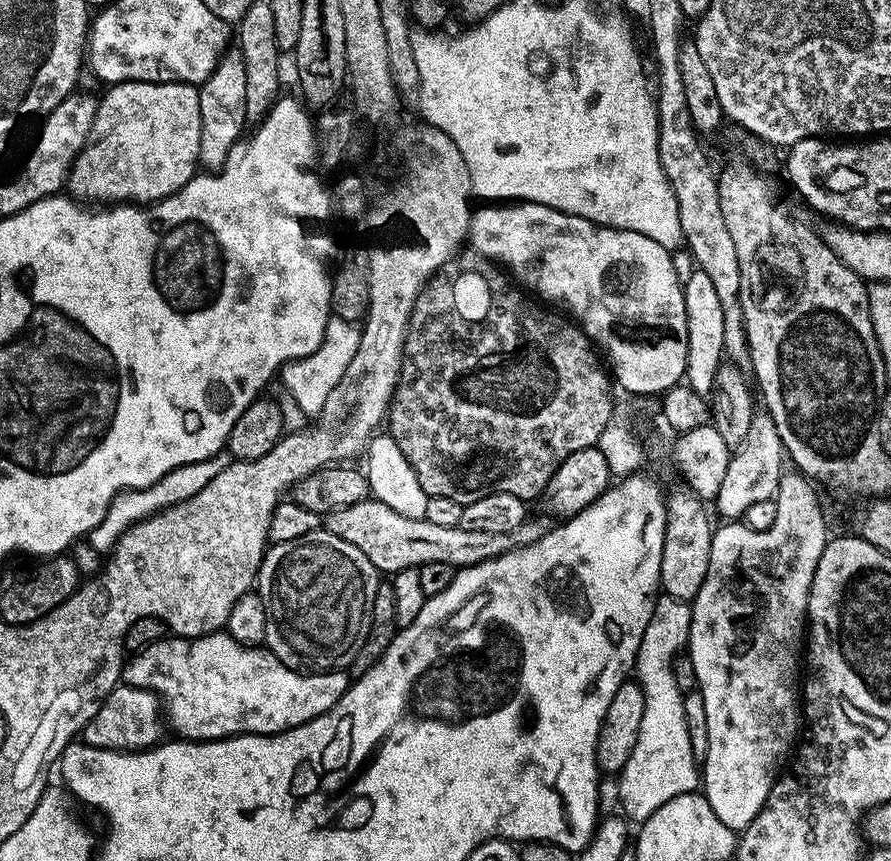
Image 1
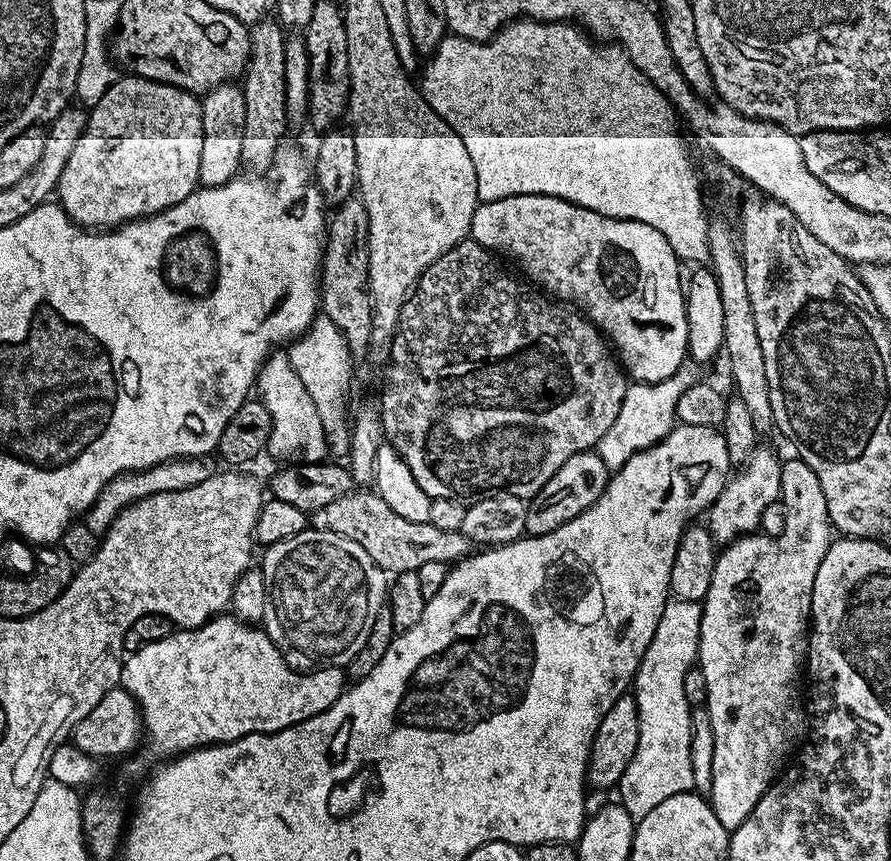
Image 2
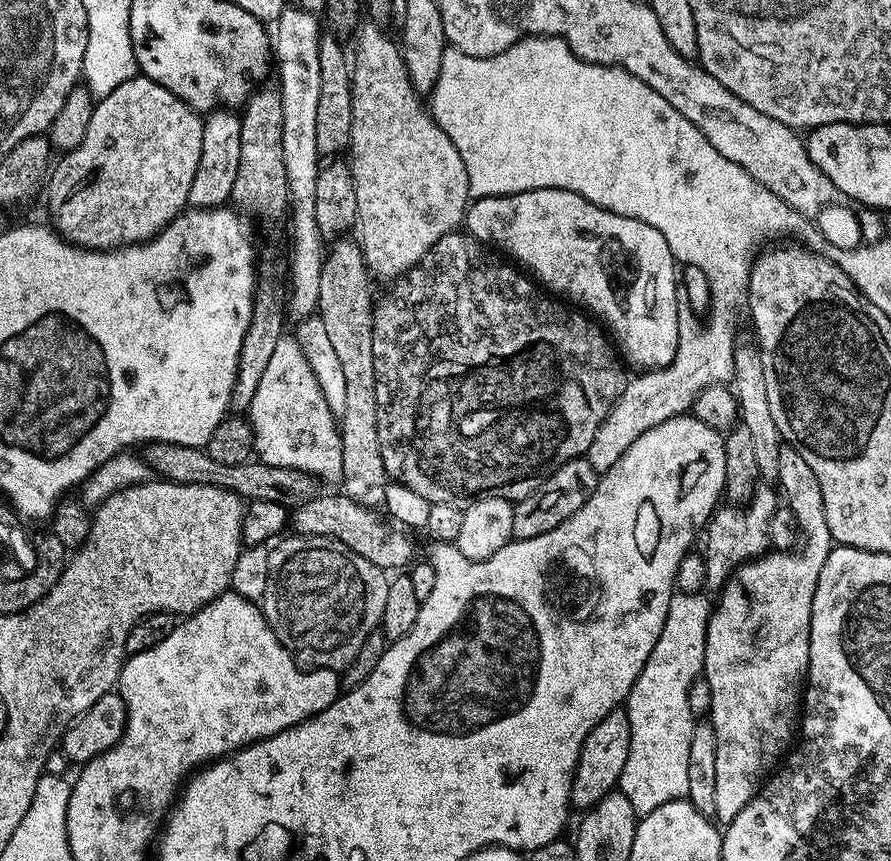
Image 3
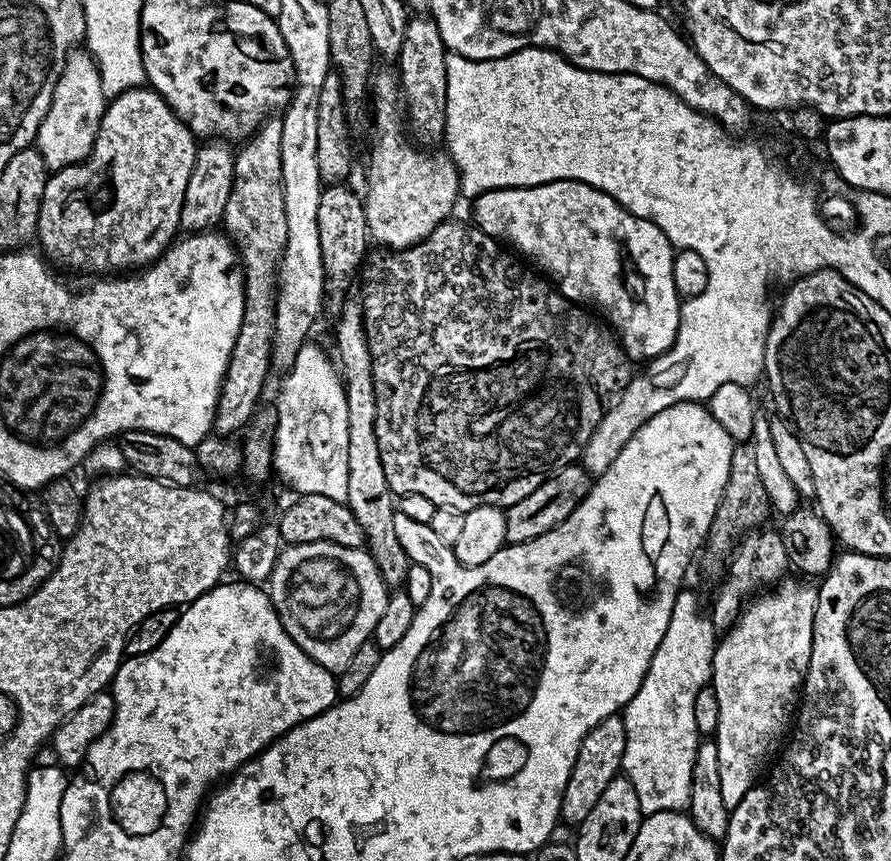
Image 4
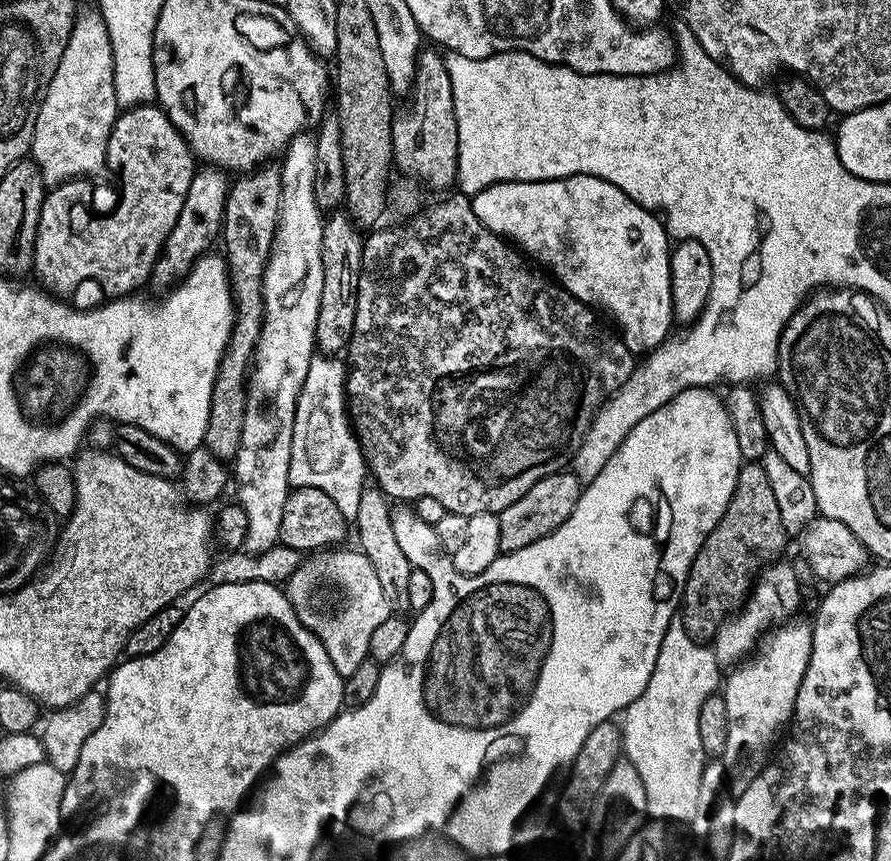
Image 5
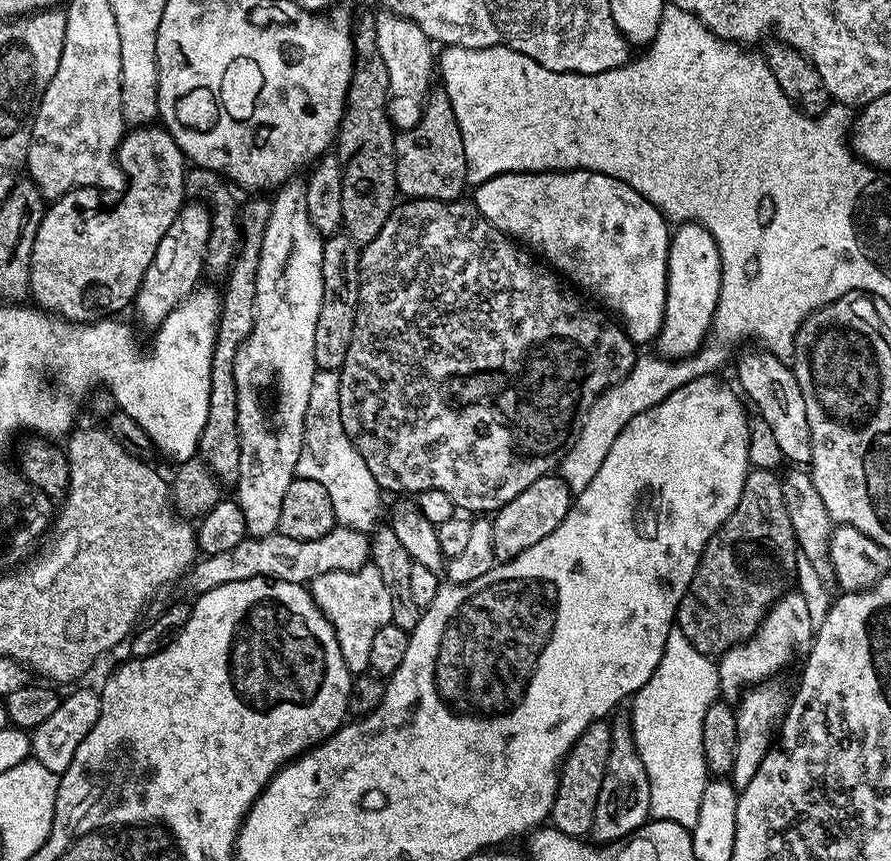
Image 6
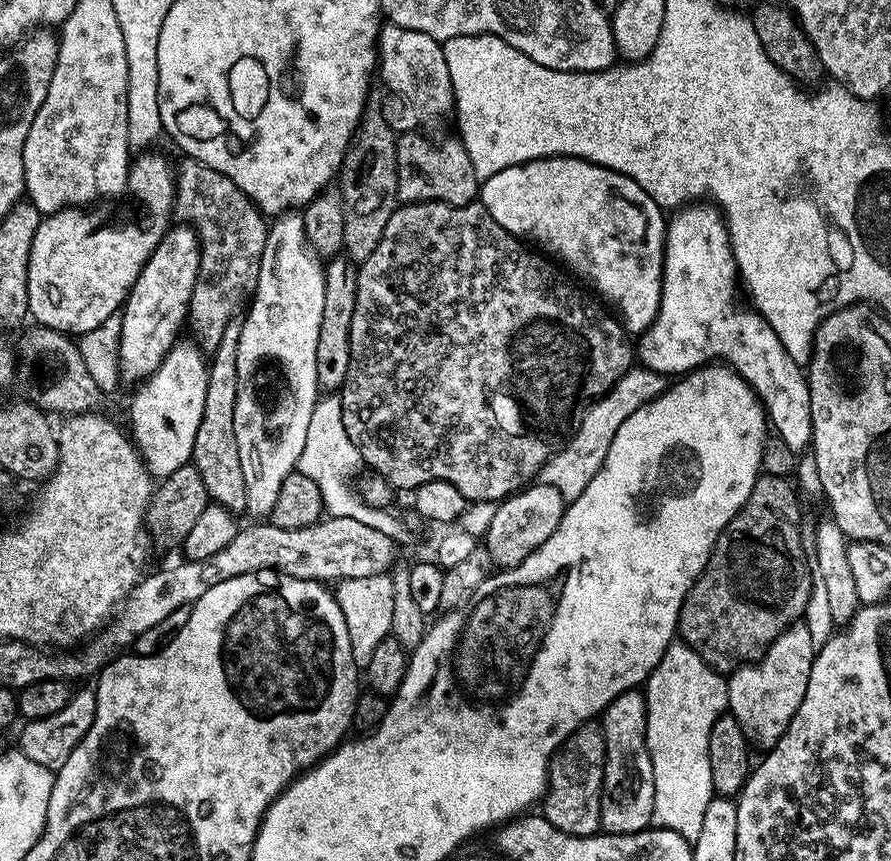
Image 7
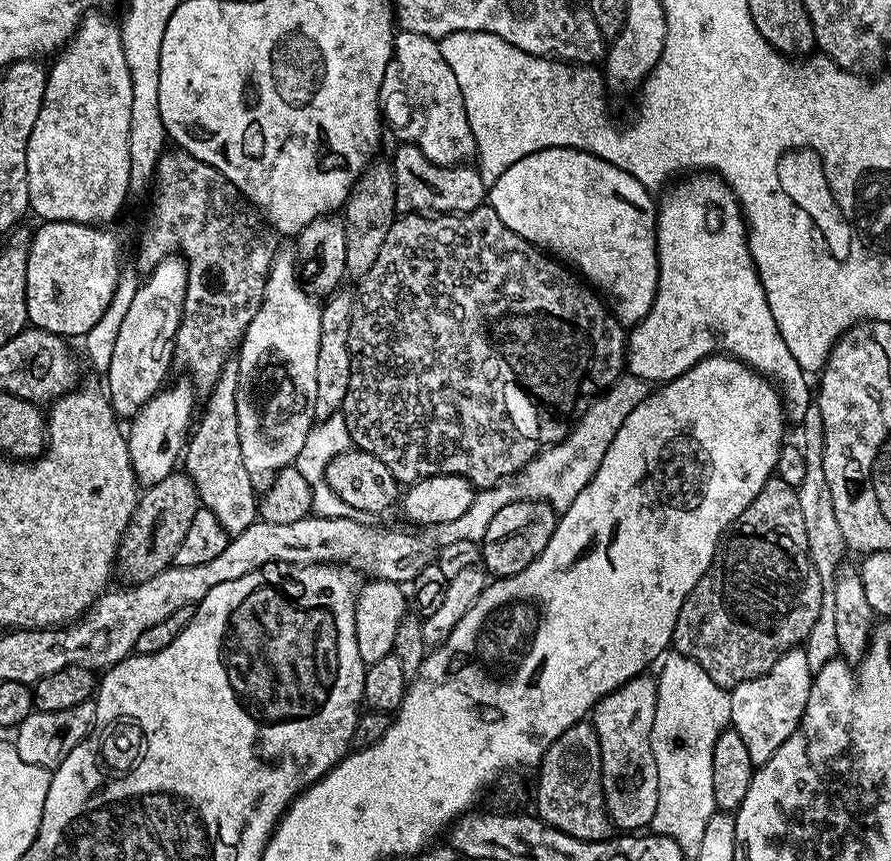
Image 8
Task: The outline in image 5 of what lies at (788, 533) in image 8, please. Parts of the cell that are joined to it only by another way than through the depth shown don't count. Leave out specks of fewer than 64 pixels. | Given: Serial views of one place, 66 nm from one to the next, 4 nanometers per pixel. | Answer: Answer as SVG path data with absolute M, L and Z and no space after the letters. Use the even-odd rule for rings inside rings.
M741 463L726 514L722 514L718 526L702 542L702 550L698 550L684 583L682 619L693 638L708 642L715 637L721 621L745 603L761 565L783 553L780 551L784 548L784 539L782 514L778 514L778 501L774 499L763 463Z

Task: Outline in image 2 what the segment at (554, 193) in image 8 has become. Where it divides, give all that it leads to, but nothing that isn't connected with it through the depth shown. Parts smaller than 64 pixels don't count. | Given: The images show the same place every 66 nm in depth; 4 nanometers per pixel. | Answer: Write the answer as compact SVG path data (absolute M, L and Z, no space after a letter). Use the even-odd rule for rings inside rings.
M522 194L521 196L511 196L510 198L485 200L477 204L474 210L474 218L472 219L472 231L470 236L477 244L487 248L489 252L495 254L497 257L503 258L503 256L505 256L506 259L513 260L513 262L525 272L523 275L527 277L537 289L543 290L549 297L555 298L557 301L563 302L565 305L571 306L573 309L579 310L583 315L587 316L610 341L611 347L618 353L619 363L622 365L625 373L627 373L635 383L657 384L666 378L670 378L673 374L681 371L681 369L685 367L684 362L686 363L686 357L689 355L689 347L685 293L681 291L679 284L679 278L682 272L681 269L676 269L675 266L672 265L672 263L677 263L678 258L674 254L670 242L666 242L664 235L658 230L654 230L654 226L643 224L631 218L604 216L598 210L579 208L578 205L572 204L570 201L563 200L557 196Z

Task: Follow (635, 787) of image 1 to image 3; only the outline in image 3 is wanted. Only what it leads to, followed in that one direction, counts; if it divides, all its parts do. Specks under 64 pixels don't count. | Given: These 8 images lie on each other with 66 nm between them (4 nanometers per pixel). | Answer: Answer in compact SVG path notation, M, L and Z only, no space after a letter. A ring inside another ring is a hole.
M681 590L672 595L662 634L658 634L658 642L654 642L654 650L650 650L650 658L646 658L642 674L638 674L626 701L626 711L630 718L630 754L626 758L626 766L622 766L618 791L630 798L630 806L634 806L640 818L658 810L658 806L666 802L685 799L688 794L690 738L694 723L694 714L690 710L690 686L695 680L701 679L704 670L708 617L714 611L713 601L708 601L704 595L703 591Z

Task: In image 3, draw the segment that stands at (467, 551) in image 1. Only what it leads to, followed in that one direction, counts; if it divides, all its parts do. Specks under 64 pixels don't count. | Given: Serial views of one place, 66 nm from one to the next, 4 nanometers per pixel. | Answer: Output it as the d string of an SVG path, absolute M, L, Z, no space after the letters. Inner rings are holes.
M318 494L313 500L298 506L291 513L290 528L298 536L321 536L342 542L342 546L350 546L350 550L362 554L362 558L366 558L382 570L407 569L413 563L412 555L416 552L411 538L408 537L411 535L407 531L393 526L387 519L379 520L376 515L377 513L373 509L365 508L364 505L354 502L346 495L324 496L324 494Z

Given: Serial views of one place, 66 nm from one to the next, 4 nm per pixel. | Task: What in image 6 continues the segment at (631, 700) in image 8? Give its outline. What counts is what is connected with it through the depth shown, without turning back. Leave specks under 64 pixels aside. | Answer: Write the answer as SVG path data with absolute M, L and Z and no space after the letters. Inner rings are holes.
M613 719L611 725L610 758L606 762L602 790L598 790L598 806L590 831L591 839L600 844L610 844L637 832L650 816L650 778L646 778L646 766L642 766L642 758L636 749L631 723L627 719Z

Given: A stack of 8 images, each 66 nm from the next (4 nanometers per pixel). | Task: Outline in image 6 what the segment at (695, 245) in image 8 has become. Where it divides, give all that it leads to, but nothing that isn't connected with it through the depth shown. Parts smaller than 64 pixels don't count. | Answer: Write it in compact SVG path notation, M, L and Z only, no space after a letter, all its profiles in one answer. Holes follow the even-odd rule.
M684 222L671 233L668 245L668 297L664 307L664 324L658 337L659 355L683 360L700 351L712 331L712 319L720 293L722 270L718 246L700 224ZM767 350L759 351L748 352L741 358L736 368L736 376L740 379L739 391L756 403L755 411L764 419L766 426L774 430L774 439L778 442L778 450L782 450L784 460L792 466L811 465L812 443L810 422L806 422L806 398L802 398L796 376L781 357Z

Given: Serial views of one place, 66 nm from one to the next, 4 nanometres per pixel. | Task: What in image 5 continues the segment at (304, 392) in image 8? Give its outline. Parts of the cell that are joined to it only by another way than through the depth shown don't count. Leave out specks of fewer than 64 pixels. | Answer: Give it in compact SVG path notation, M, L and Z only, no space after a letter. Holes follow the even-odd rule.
M315 135L293 136L278 164L282 182L280 217L264 275L264 325L248 374L246 418L242 418L242 442L234 461L235 499L246 510L243 551L253 554L277 547L280 538L282 510L290 491L288 470L296 403L316 352L325 217L314 202L315 149Z

